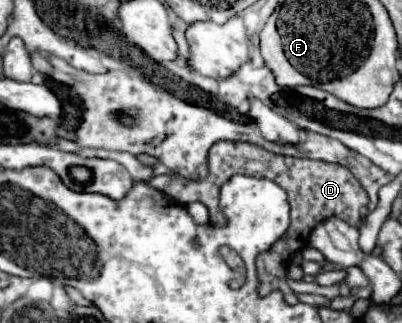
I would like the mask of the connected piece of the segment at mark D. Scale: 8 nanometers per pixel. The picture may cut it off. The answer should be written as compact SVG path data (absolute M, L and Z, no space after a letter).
M218 141L212 145L210 155L208 155L208 177L190 181L180 175L158 175L152 177L148 183L154 189L160 189L166 197L180 205L188 205L192 201L200 201L208 207L210 211L210 221L214 225L226 225L226 217L218 209L218 195L220 187L234 175L252 175L252 177L264 177L274 183L278 183L286 193L288 201L292 207L292 223L282 239L278 239L266 253L258 255L256 265L258 265L258 277L260 277L260 287L258 293L260 297L280 289L284 293L284 301L288 305L296 305L298 297L296 293L288 287L286 283L286 267L296 251L302 251L308 245L308 237L316 225L326 221L328 217L338 217L350 225L360 225L362 221L362 211L368 205L368 195L364 187L358 183L358 179L350 173L350 169L336 165L336 163L326 163L326 161L314 161L306 157L284 157L284 155L274 155L258 145L244 143L244 141Z

